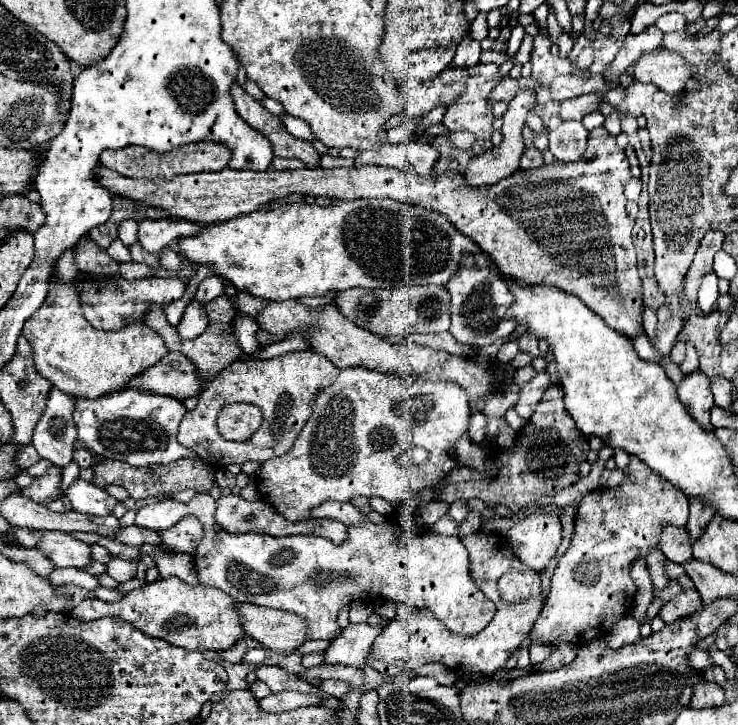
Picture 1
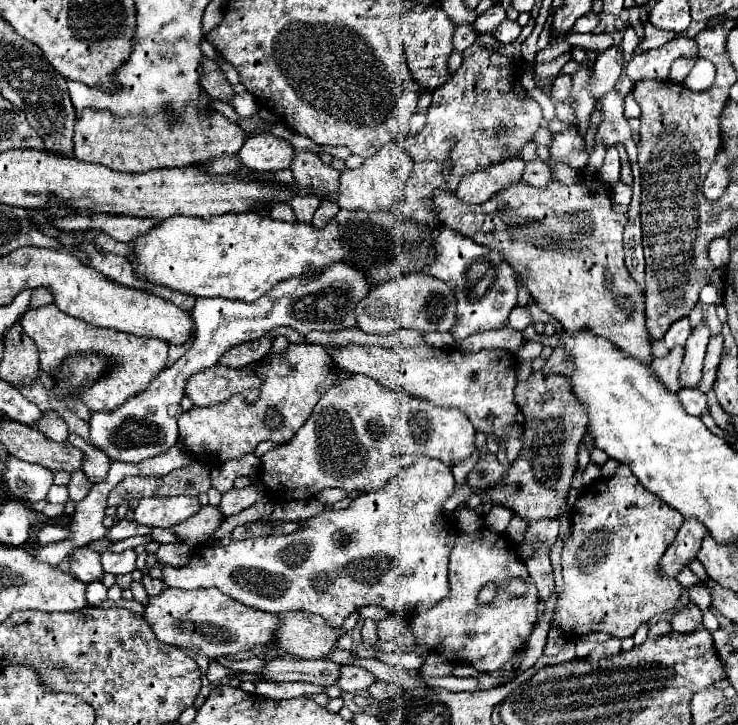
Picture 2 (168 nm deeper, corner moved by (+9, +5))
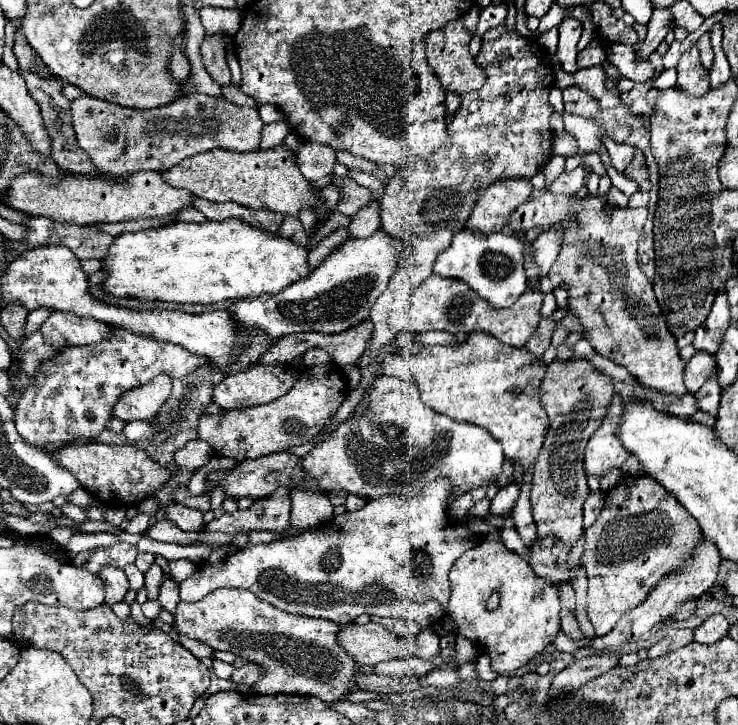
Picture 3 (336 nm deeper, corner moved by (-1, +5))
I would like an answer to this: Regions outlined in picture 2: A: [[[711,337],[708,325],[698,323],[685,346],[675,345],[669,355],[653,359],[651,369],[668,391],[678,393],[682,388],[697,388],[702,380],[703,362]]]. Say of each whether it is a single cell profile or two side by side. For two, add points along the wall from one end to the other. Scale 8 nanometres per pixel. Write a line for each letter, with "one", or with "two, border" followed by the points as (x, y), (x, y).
A: two, border (685, 346), (678, 372), (678, 381), (682, 387)

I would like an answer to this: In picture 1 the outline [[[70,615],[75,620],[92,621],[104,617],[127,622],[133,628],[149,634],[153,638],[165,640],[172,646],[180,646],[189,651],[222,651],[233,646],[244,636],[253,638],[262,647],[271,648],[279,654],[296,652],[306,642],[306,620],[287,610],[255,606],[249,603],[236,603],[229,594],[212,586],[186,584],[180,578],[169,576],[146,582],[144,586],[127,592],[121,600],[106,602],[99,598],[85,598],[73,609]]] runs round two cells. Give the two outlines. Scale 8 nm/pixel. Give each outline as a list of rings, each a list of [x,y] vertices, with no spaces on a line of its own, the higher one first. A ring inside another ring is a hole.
[[[169,576],[146,582],[144,586],[127,592],[121,600],[106,602],[99,598],[85,598],[70,615],[75,620],[92,621],[104,617],[127,622],[133,628],[149,634],[153,638],[165,640],[172,646],[180,646],[189,651],[222,651],[244,638],[243,628],[236,611],[236,601],[229,594],[212,586],[186,584],[180,578]]]
[[[236,603],[244,636],[279,654],[296,652],[306,642],[306,620],[287,610]]]

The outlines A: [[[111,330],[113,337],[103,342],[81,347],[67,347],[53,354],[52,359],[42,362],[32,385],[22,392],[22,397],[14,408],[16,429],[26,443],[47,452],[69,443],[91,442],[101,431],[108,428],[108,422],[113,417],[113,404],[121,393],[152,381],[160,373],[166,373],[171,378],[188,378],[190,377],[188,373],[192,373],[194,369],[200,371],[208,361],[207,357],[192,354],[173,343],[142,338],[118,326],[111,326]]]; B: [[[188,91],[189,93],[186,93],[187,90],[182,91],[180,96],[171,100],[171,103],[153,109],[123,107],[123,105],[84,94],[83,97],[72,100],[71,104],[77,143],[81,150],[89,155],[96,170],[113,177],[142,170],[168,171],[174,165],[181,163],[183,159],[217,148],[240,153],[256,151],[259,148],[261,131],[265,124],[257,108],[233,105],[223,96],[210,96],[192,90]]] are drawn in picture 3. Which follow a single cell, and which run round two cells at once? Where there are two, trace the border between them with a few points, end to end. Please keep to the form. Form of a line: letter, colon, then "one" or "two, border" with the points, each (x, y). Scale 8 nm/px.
A: one
B: one

